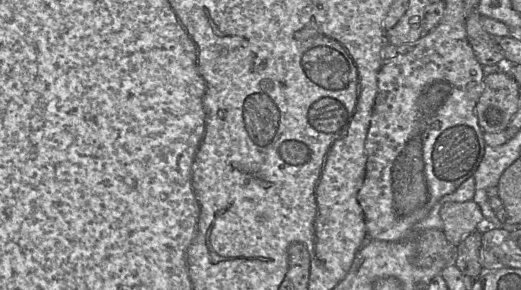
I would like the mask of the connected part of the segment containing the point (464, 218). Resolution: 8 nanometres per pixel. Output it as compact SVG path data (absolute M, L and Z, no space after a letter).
M474 201L447 202L440 210L447 240L456 247L468 234L484 229L484 215Z

